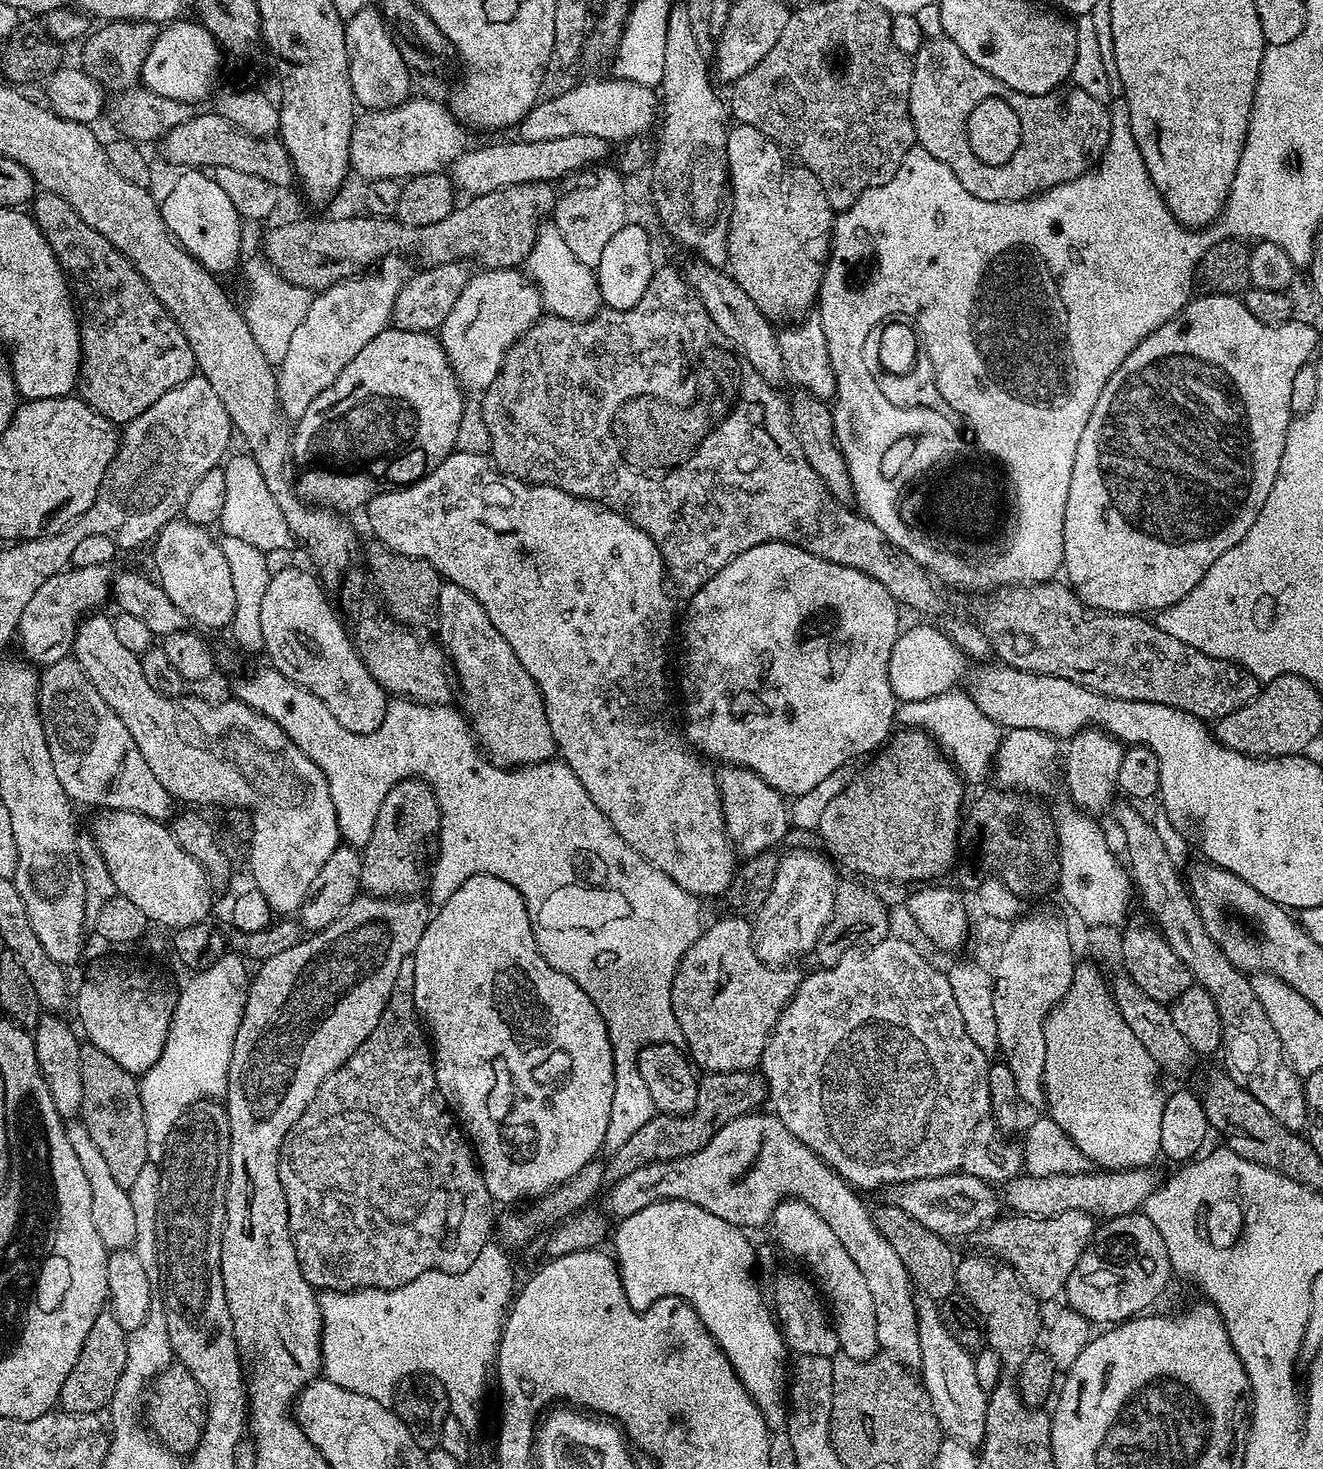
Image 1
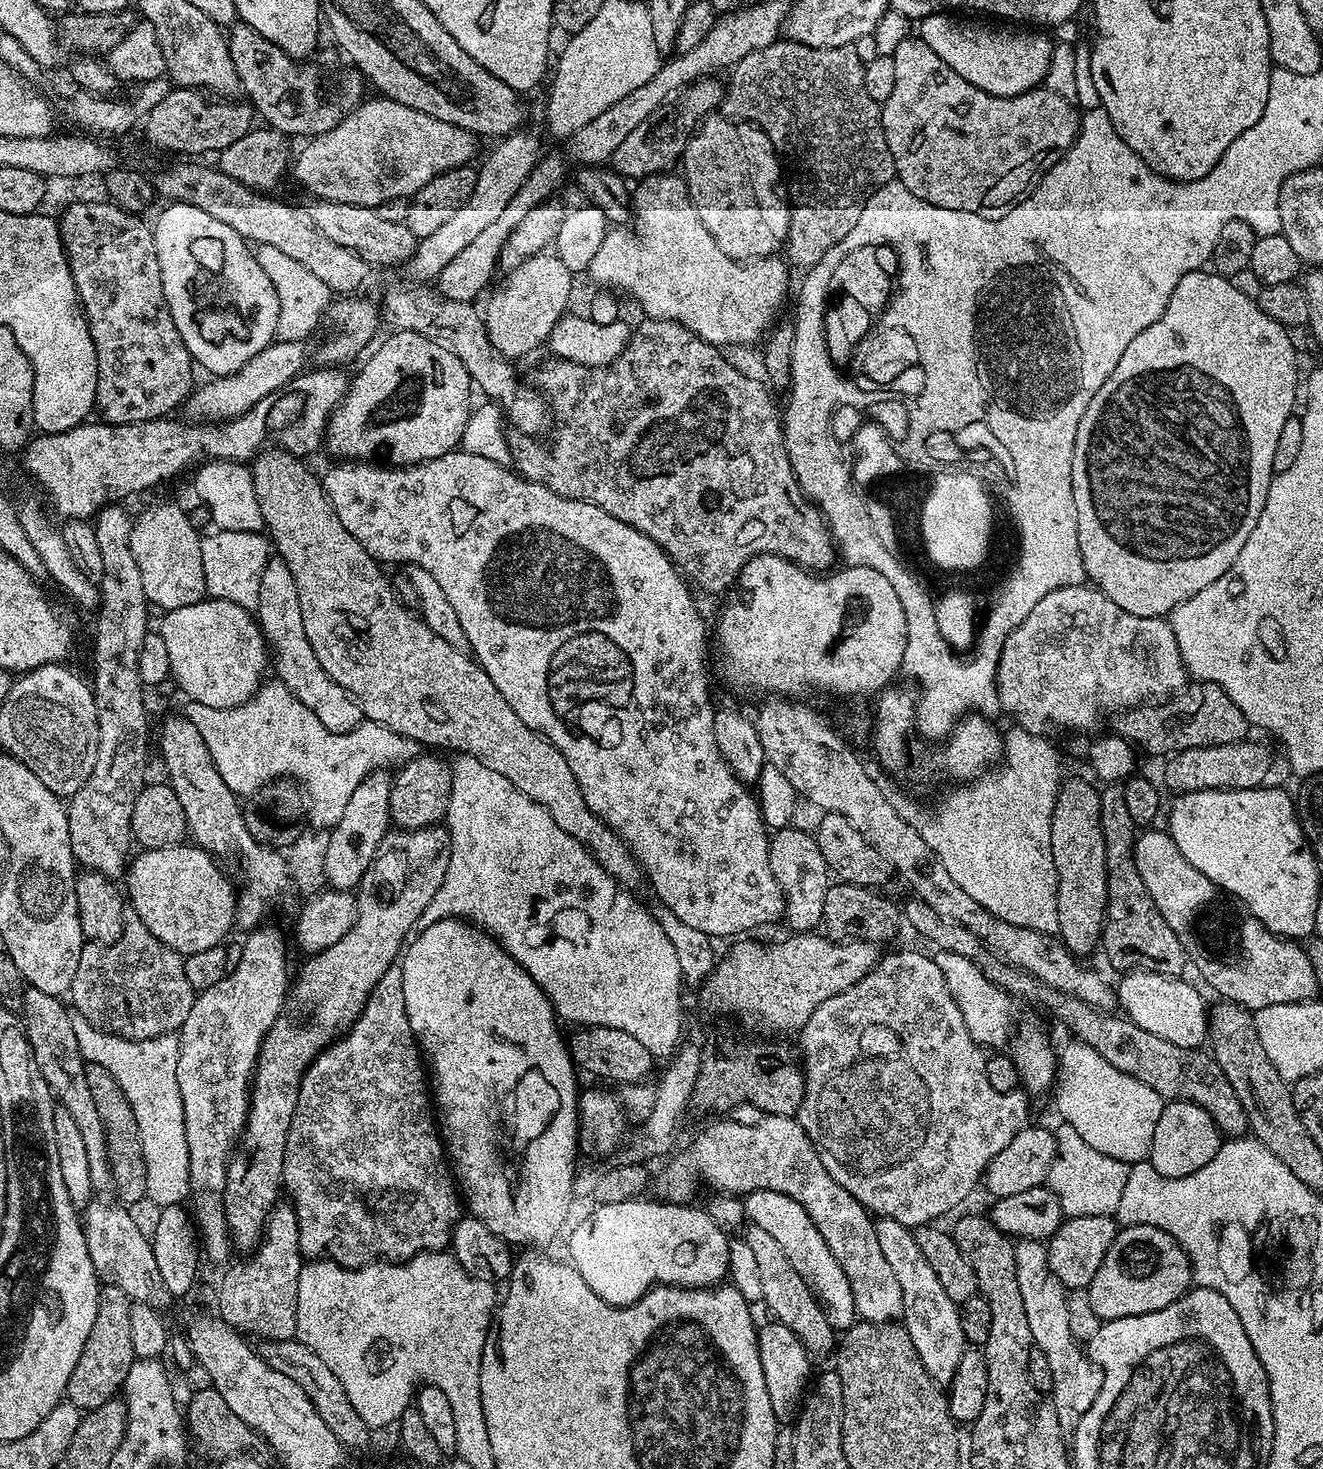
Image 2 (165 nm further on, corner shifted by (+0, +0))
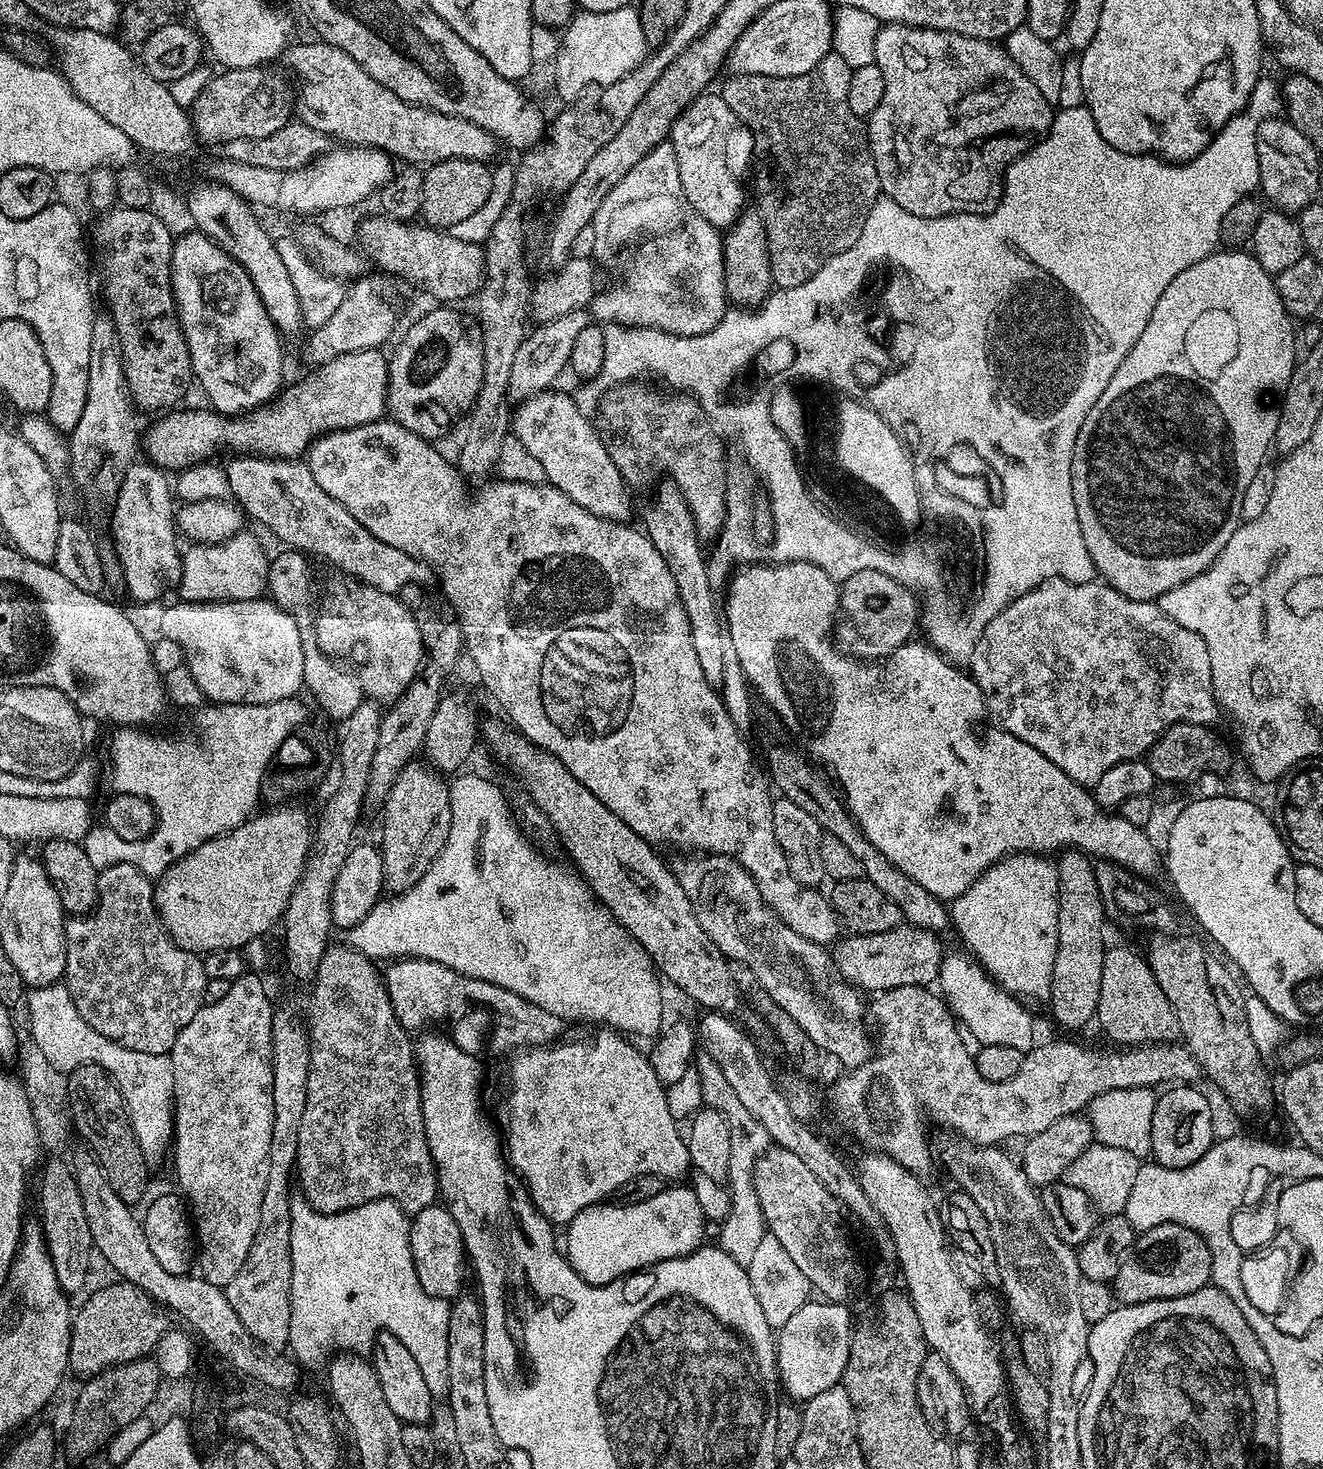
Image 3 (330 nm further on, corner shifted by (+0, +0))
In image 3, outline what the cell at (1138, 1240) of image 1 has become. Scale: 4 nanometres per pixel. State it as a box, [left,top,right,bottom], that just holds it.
[1114,1224,1212,1305]

